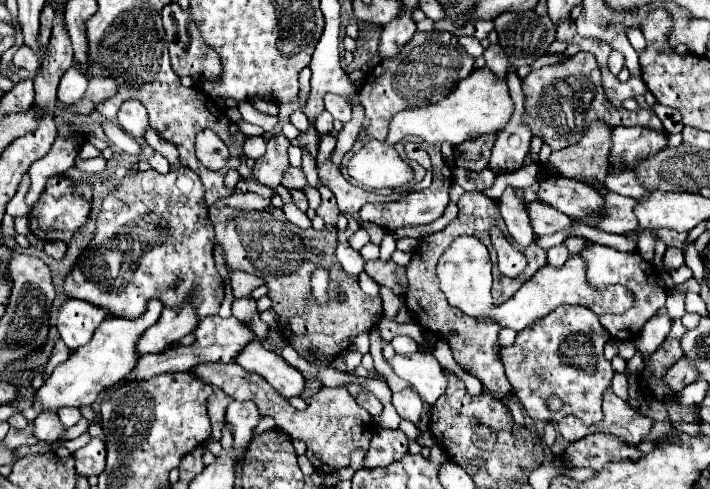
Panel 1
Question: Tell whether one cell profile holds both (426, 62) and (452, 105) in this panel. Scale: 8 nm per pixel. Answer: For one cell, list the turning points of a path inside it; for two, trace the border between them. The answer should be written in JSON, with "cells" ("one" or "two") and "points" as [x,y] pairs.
{"cells":"two","points":[[386,139],[391,120],[395,114],[403,110],[422,108],[423,106],[440,102],[457,87],[461,80],[467,78],[475,69]]}

